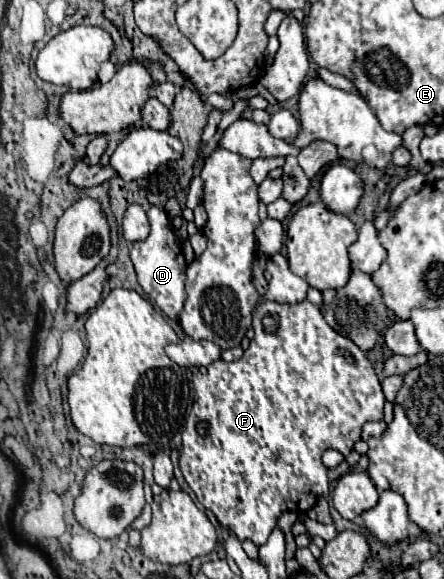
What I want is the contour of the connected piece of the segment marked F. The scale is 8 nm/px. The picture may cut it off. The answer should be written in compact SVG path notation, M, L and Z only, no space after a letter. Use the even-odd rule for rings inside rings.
M267 300L259 304L253 314L253 330L255 336L251 346L239 360L215 360L215 364L207 366L205 374L193 374L191 382L197 400L183 428L179 466L197 500L217 516L223 528L233 530L239 540L249 538L261 546L267 542L267 536L275 528L281 512L311 510L317 498L327 496L331 492L331 484L349 472L349 464L345 460L339 468L329 470L321 462L321 456L325 450L333 448L347 458L353 444L361 438L363 424L383 418L385 396L367 356L355 342L339 336L339 332L323 320L321 310L309 300L299 304L279 304ZM265 314L277 316L275 332L265 332L261 322ZM337 348L349 350L357 364L349 364L345 356L335 352ZM199 420L209 422L207 436L197 434L195 426Z

